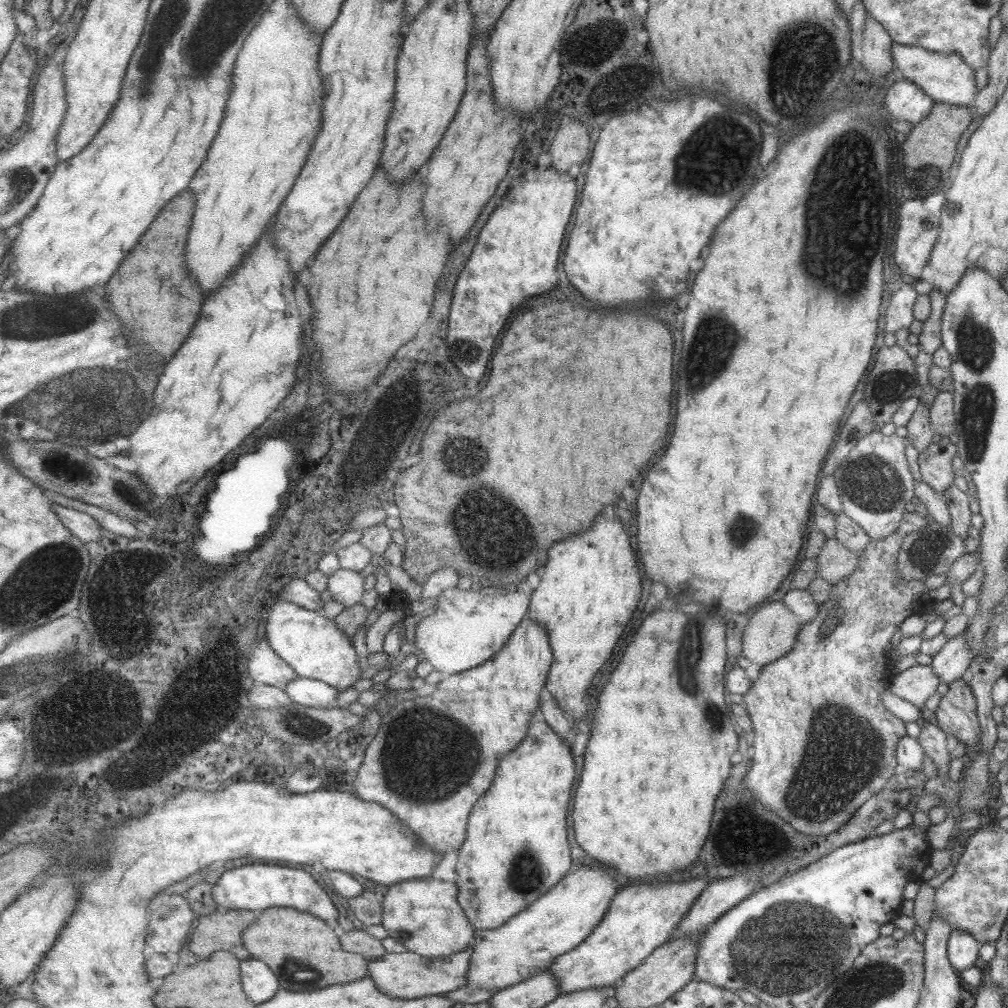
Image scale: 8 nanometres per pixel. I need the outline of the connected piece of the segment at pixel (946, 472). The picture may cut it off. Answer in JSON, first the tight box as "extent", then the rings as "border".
{"extent":[917,437,957,494],"border":[[[941,437],[937,444],[929,444],[917,455],[917,464],[921,481],[932,490],[943,494],[953,485],[952,458],[957,456],[957,446],[951,444],[947,437]]]}

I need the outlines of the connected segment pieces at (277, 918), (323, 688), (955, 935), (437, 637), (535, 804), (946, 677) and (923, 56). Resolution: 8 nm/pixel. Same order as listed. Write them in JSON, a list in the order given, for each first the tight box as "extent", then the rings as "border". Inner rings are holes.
[{"extent":[243,908,370,992],"border":[[[271,908],[243,934],[244,944],[255,959],[268,963],[281,980],[281,988],[315,992],[337,984],[351,984],[370,975],[370,961],[345,951],[340,938],[325,920],[295,908]]]},{"extent":[285,677,340,708],"border":[[[305,677],[294,678],[285,689],[295,703],[317,708],[337,707],[335,696],[340,692],[322,680]]]},{"extent":[947,930,980,971],"border":[[[952,930],[947,942],[947,961],[951,968],[961,971],[973,967],[980,946],[967,932]]]},{"extent":[415,589,531,676],"border":[[[444,589],[430,602],[429,615],[420,619],[415,630],[415,649],[431,661],[443,676],[471,670],[492,660],[508,644],[513,633],[527,618],[531,593],[513,591],[490,596],[487,592]]]},{"extent":[459,710,577,930],"border":[[[541,710],[532,718],[528,737],[501,761],[492,788],[480,798],[470,814],[468,837],[459,850],[459,900],[475,930],[504,926],[572,873],[573,858],[567,834],[567,820],[569,802],[573,798],[573,786],[577,778],[575,764],[571,744],[566,744],[547,724]]]},{"extent":[930,632,975,684],"border":[[[962,632],[948,639],[943,648],[932,656],[930,667],[939,682],[948,684],[965,676],[964,672],[973,660],[973,656],[975,654],[968,649]]]},{"extent":[890,43,979,106],"border":[[[893,43],[890,48],[890,57],[896,70],[901,72],[903,80],[912,82],[929,98],[937,102],[968,106],[968,102],[975,93],[979,92],[975,85],[973,69],[969,69],[969,66],[955,53],[942,55],[918,46]]]}]

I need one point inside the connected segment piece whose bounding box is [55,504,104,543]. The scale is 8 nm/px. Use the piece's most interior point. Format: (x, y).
(86, 527)

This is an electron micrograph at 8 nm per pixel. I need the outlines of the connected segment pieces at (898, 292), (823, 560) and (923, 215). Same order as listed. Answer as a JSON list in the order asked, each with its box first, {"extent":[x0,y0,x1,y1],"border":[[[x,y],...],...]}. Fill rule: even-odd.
[{"extent":[884,283,918,333],"border":[[[901,283],[889,298],[885,310],[884,332],[895,333],[899,328],[907,328],[913,322],[912,308],[918,297],[914,286]]]},{"extent":[815,538,860,584],"border":[[[826,538],[823,549],[815,558],[817,563],[816,576],[835,584],[848,577],[857,566],[860,553],[851,552],[835,538]]]},{"extent":[893,199,940,278],"border":[[[907,199],[899,208],[899,222],[895,232],[893,262],[905,274],[919,278],[940,228],[937,220],[931,218],[921,205],[922,199]]]}]

